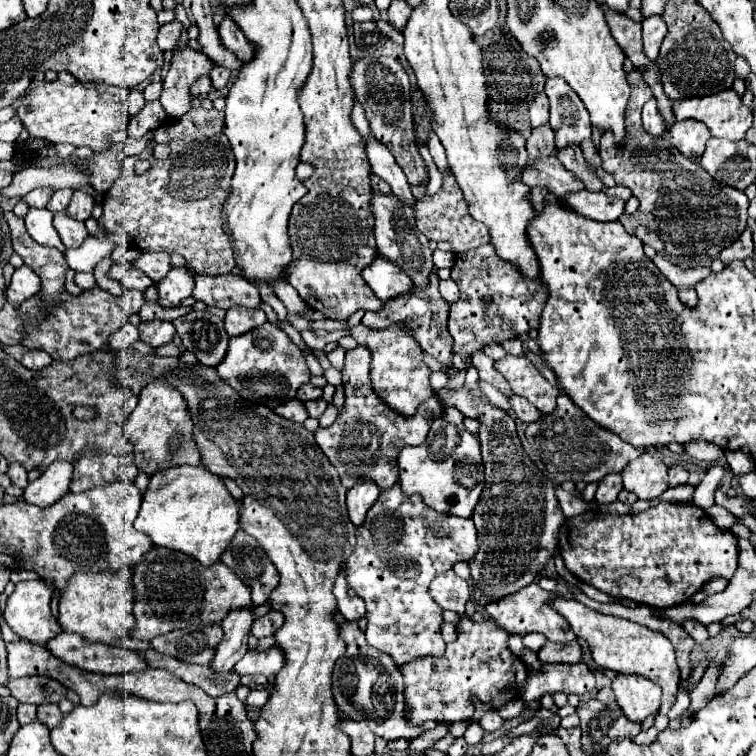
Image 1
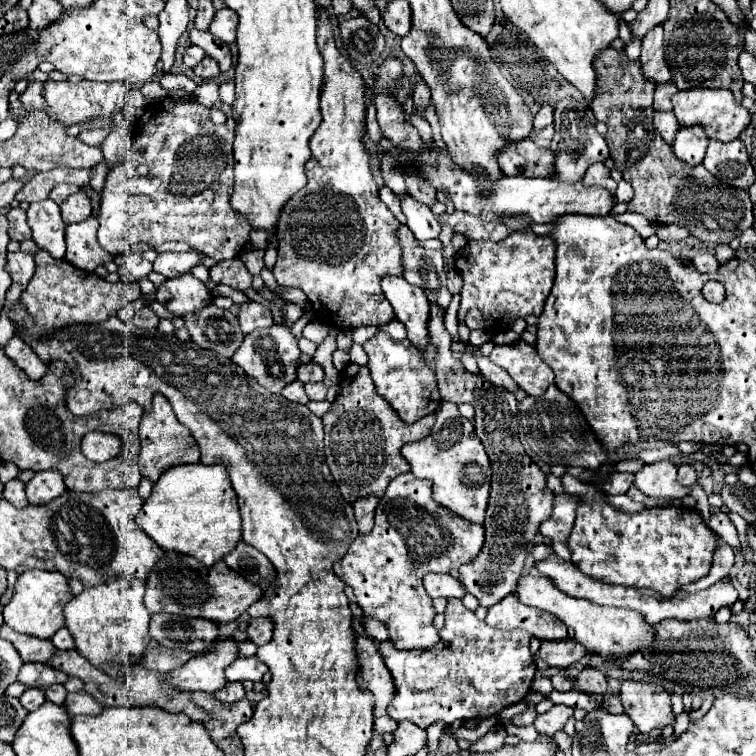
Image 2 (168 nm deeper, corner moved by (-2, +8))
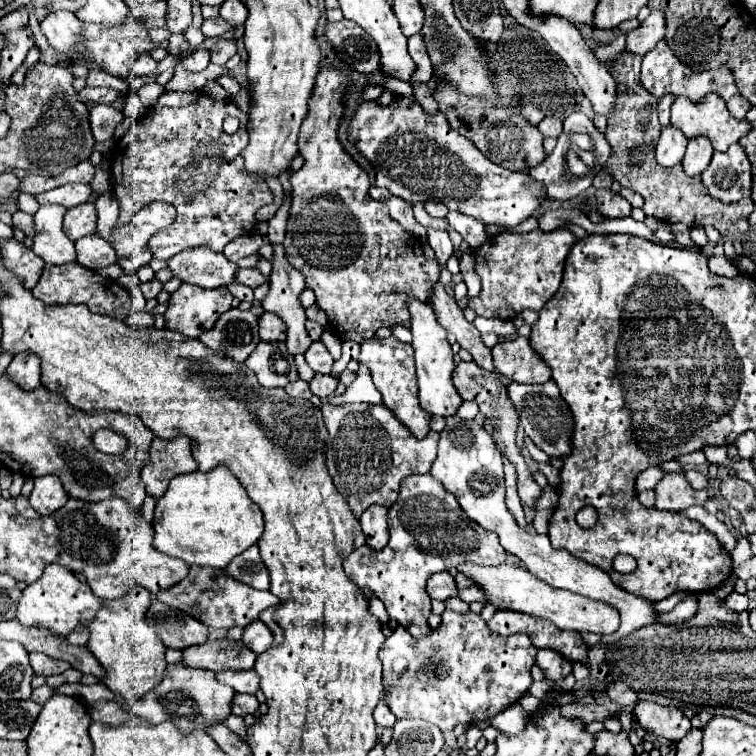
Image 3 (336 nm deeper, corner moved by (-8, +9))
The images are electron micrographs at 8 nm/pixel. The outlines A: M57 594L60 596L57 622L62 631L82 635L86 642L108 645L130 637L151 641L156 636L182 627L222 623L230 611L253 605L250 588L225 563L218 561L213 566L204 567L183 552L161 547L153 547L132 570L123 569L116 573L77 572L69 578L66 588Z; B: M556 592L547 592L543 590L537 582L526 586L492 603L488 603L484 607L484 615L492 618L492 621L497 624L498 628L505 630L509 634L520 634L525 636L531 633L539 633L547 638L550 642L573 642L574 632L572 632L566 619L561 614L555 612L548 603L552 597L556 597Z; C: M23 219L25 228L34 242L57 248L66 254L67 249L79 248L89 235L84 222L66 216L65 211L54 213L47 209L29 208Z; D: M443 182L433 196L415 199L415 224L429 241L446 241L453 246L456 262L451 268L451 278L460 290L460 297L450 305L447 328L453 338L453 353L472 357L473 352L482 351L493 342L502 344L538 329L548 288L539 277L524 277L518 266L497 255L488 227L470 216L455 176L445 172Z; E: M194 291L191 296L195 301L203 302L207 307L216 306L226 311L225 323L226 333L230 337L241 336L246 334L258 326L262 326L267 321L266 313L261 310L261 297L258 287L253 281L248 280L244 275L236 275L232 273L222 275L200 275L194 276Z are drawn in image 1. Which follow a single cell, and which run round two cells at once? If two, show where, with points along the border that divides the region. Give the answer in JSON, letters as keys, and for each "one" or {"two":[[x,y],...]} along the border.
{"A":{"two":[[132,570],[132,613],[134,626],[130,633],[131,636]]},"B":"one","C":{"two":[[55,213],[52,218],[52,225],[66,249]]},"D":{"two":[[490,243],[479,245],[456,255]]},"E":{"two":[[259,307],[234,305],[227,311]]}}

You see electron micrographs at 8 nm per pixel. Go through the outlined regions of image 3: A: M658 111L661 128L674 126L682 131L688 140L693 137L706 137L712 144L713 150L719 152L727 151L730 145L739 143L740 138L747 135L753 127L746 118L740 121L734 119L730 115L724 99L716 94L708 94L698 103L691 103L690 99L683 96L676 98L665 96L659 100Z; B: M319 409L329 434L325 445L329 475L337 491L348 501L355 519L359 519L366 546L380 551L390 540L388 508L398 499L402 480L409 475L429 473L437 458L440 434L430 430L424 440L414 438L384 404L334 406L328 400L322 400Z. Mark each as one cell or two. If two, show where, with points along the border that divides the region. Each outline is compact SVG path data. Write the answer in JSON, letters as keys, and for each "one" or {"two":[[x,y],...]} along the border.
{"A":{"two":[[674,98],[670,106],[671,125]]},"B":{"two":[[387,508],[381,505],[371,505],[359,518]]}}

